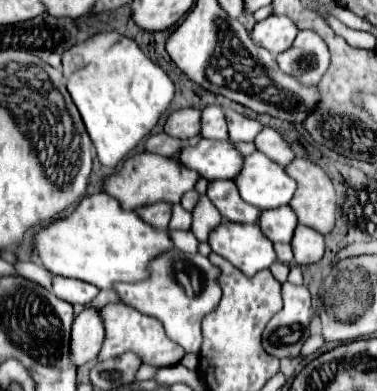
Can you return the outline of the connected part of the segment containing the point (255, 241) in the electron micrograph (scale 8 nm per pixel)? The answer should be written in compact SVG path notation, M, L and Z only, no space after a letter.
M223 221L209 235L209 245L245 275L269 269L277 261L273 243L263 235L259 225Z

